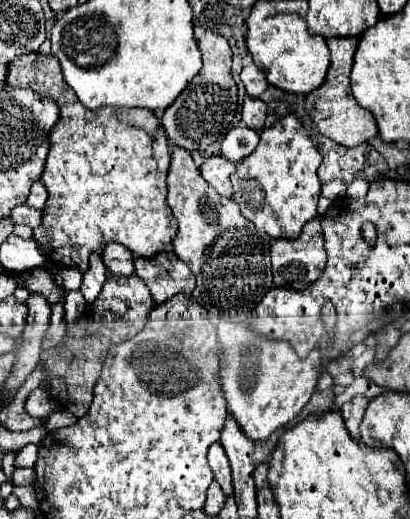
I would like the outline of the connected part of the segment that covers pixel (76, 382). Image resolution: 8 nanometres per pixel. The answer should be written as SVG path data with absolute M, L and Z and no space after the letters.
M109 275L107 283L95 301L93 311L87 311L81 321L77 321L63 339L61 349L43 351L45 359L45 385L49 385L55 395L63 395L67 391L67 411L71 411L77 419L81 419L93 401L93 387L97 377L101 375L101 367L109 347L115 343L123 343L135 337L147 323L149 311L153 309L153 299L147 285L137 277L115 277Z

